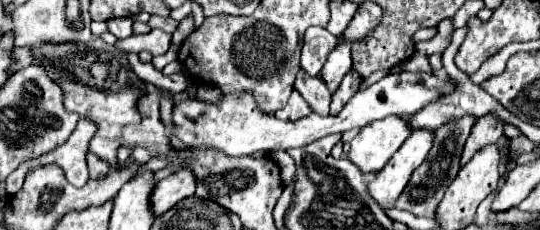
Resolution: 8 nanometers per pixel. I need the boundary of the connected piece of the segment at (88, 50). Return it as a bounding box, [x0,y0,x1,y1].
[32,37,140,167]

